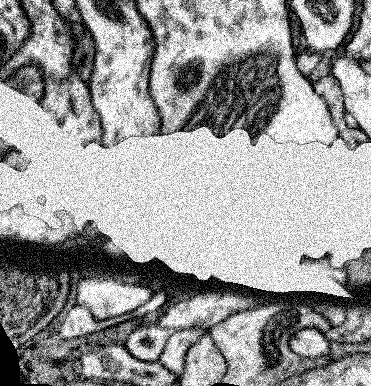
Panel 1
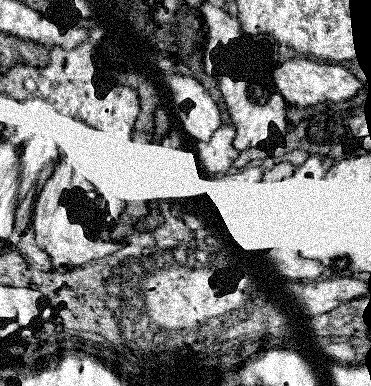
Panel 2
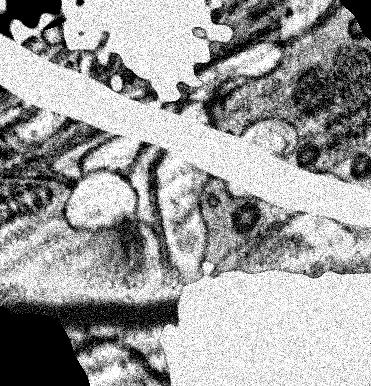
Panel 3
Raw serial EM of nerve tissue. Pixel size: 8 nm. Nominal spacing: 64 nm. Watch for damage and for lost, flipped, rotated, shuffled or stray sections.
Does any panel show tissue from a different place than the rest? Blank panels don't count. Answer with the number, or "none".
2

